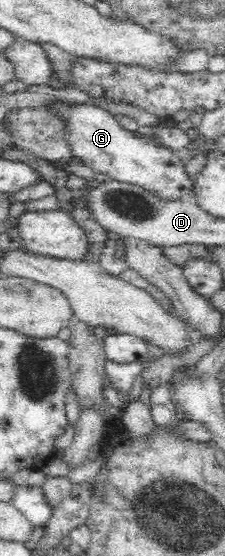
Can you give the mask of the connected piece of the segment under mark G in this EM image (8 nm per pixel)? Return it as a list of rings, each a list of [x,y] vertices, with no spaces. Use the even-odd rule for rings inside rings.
[[[62,101],[50,102],[43,108],[61,120],[61,135],[71,153],[95,173],[107,175],[109,179],[142,185],[150,191],[156,191],[164,199],[193,195],[193,179],[186,172],[180,153],[124,129],[116,120],[116,114],[106,111],[106,107]]]

